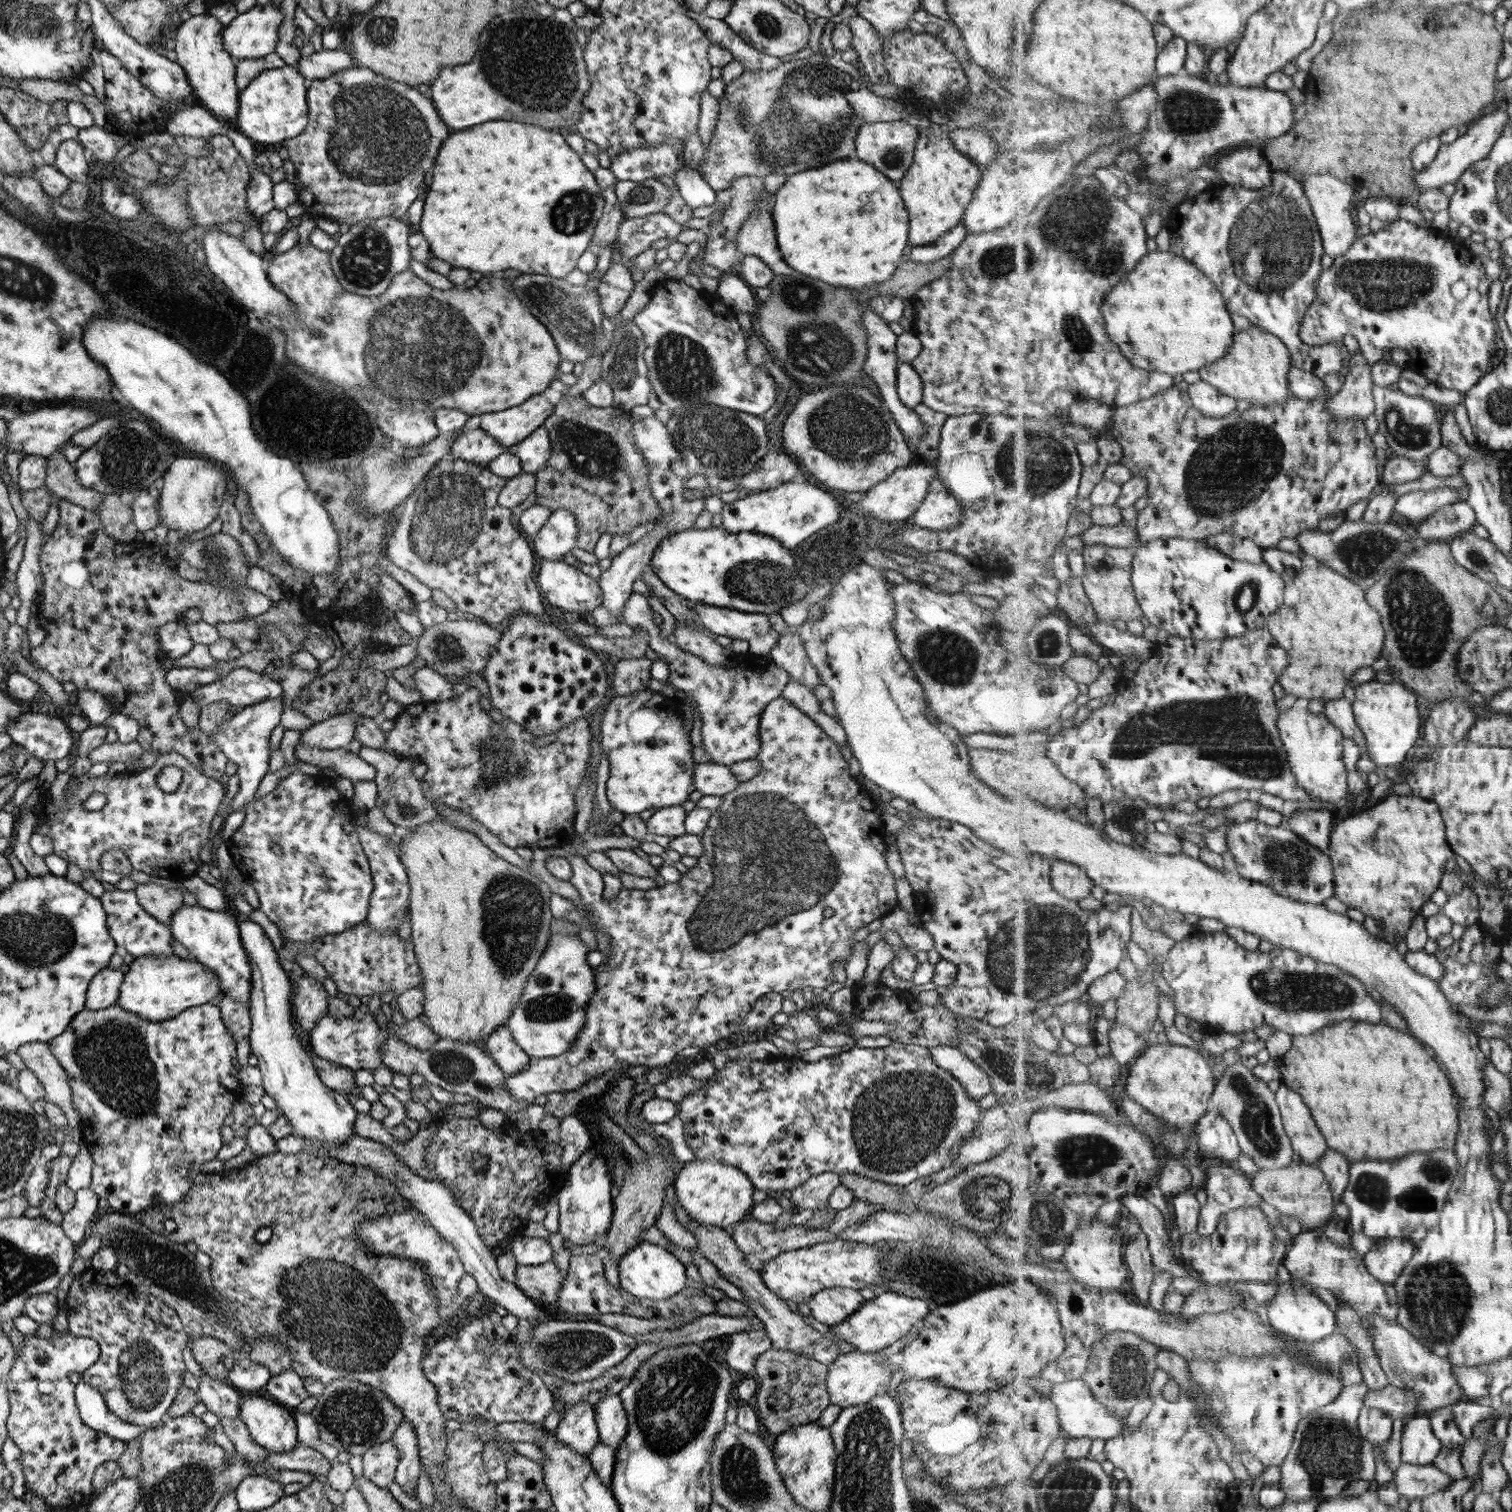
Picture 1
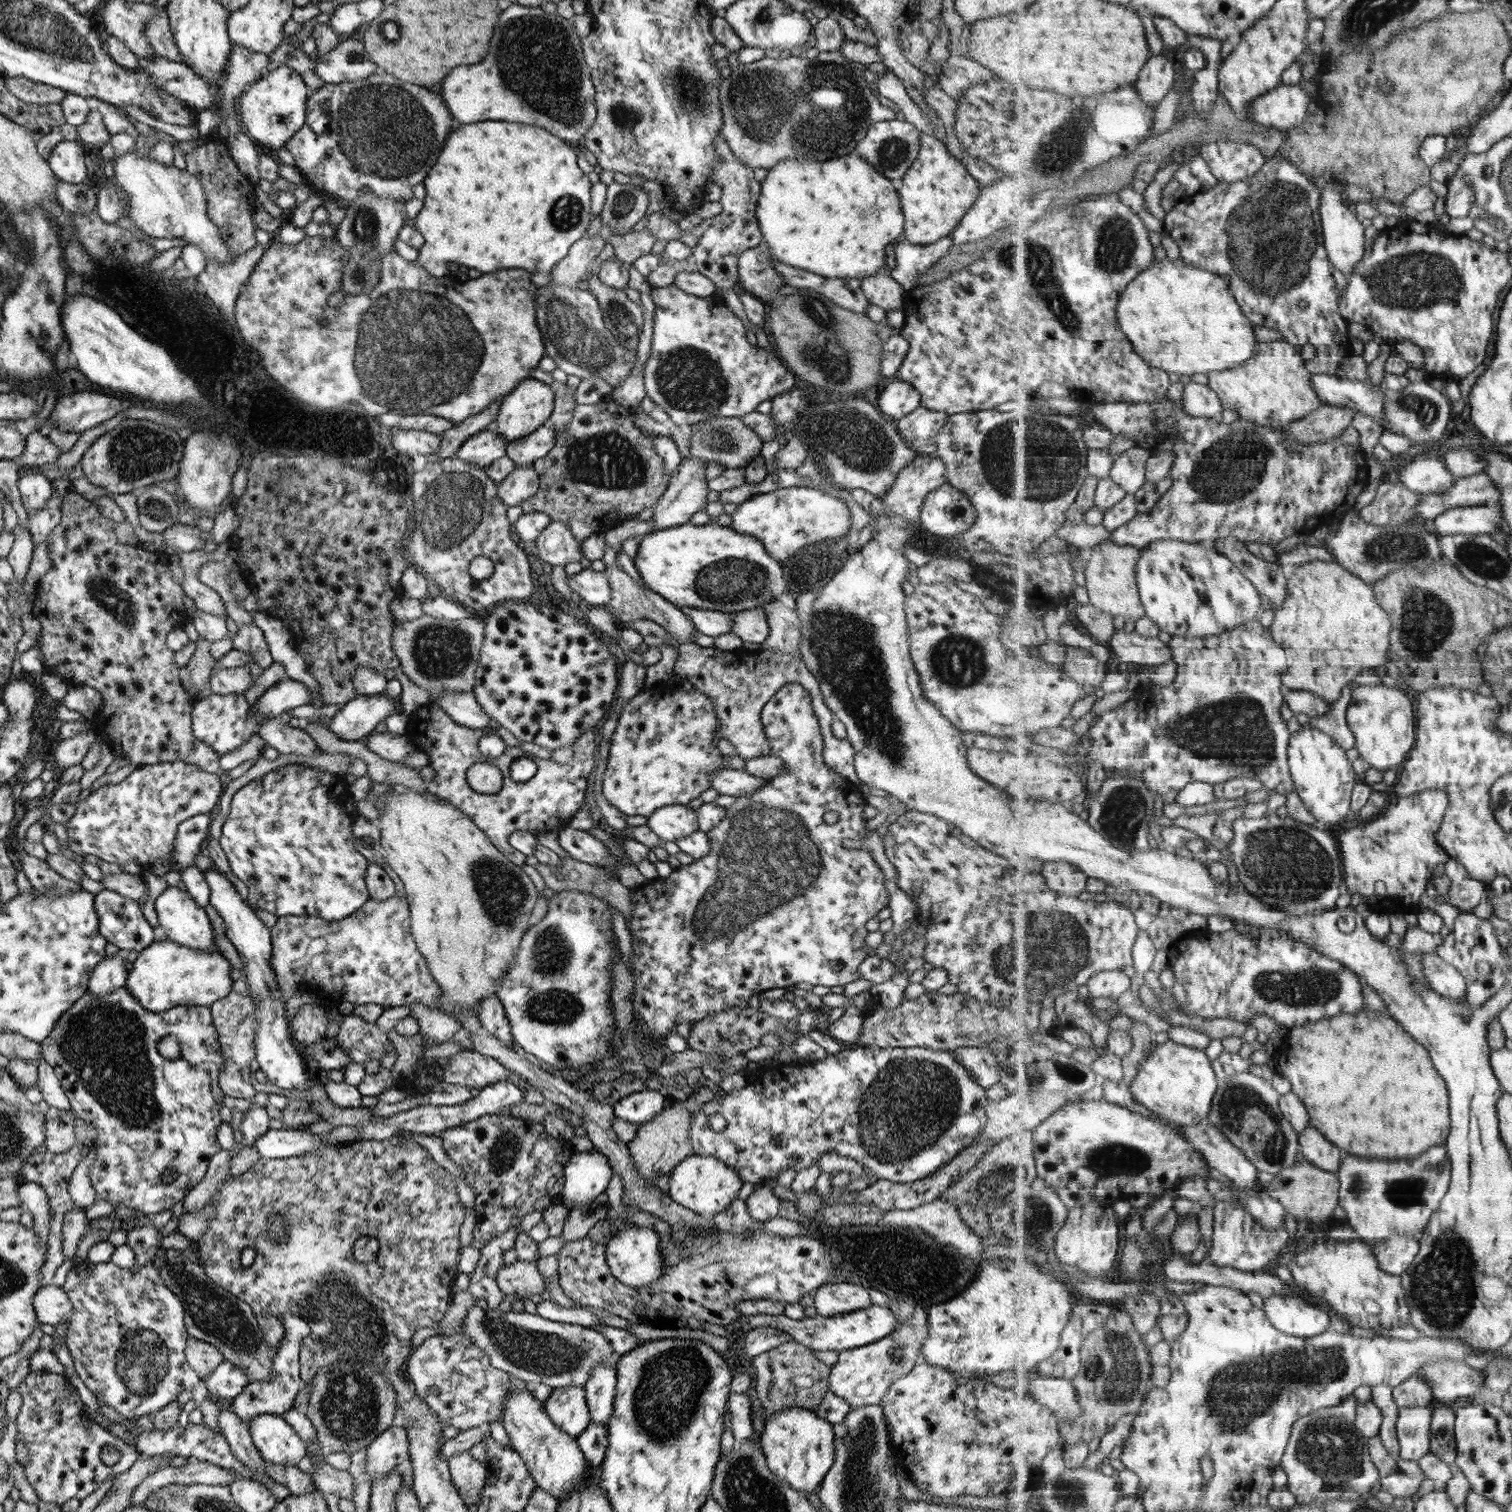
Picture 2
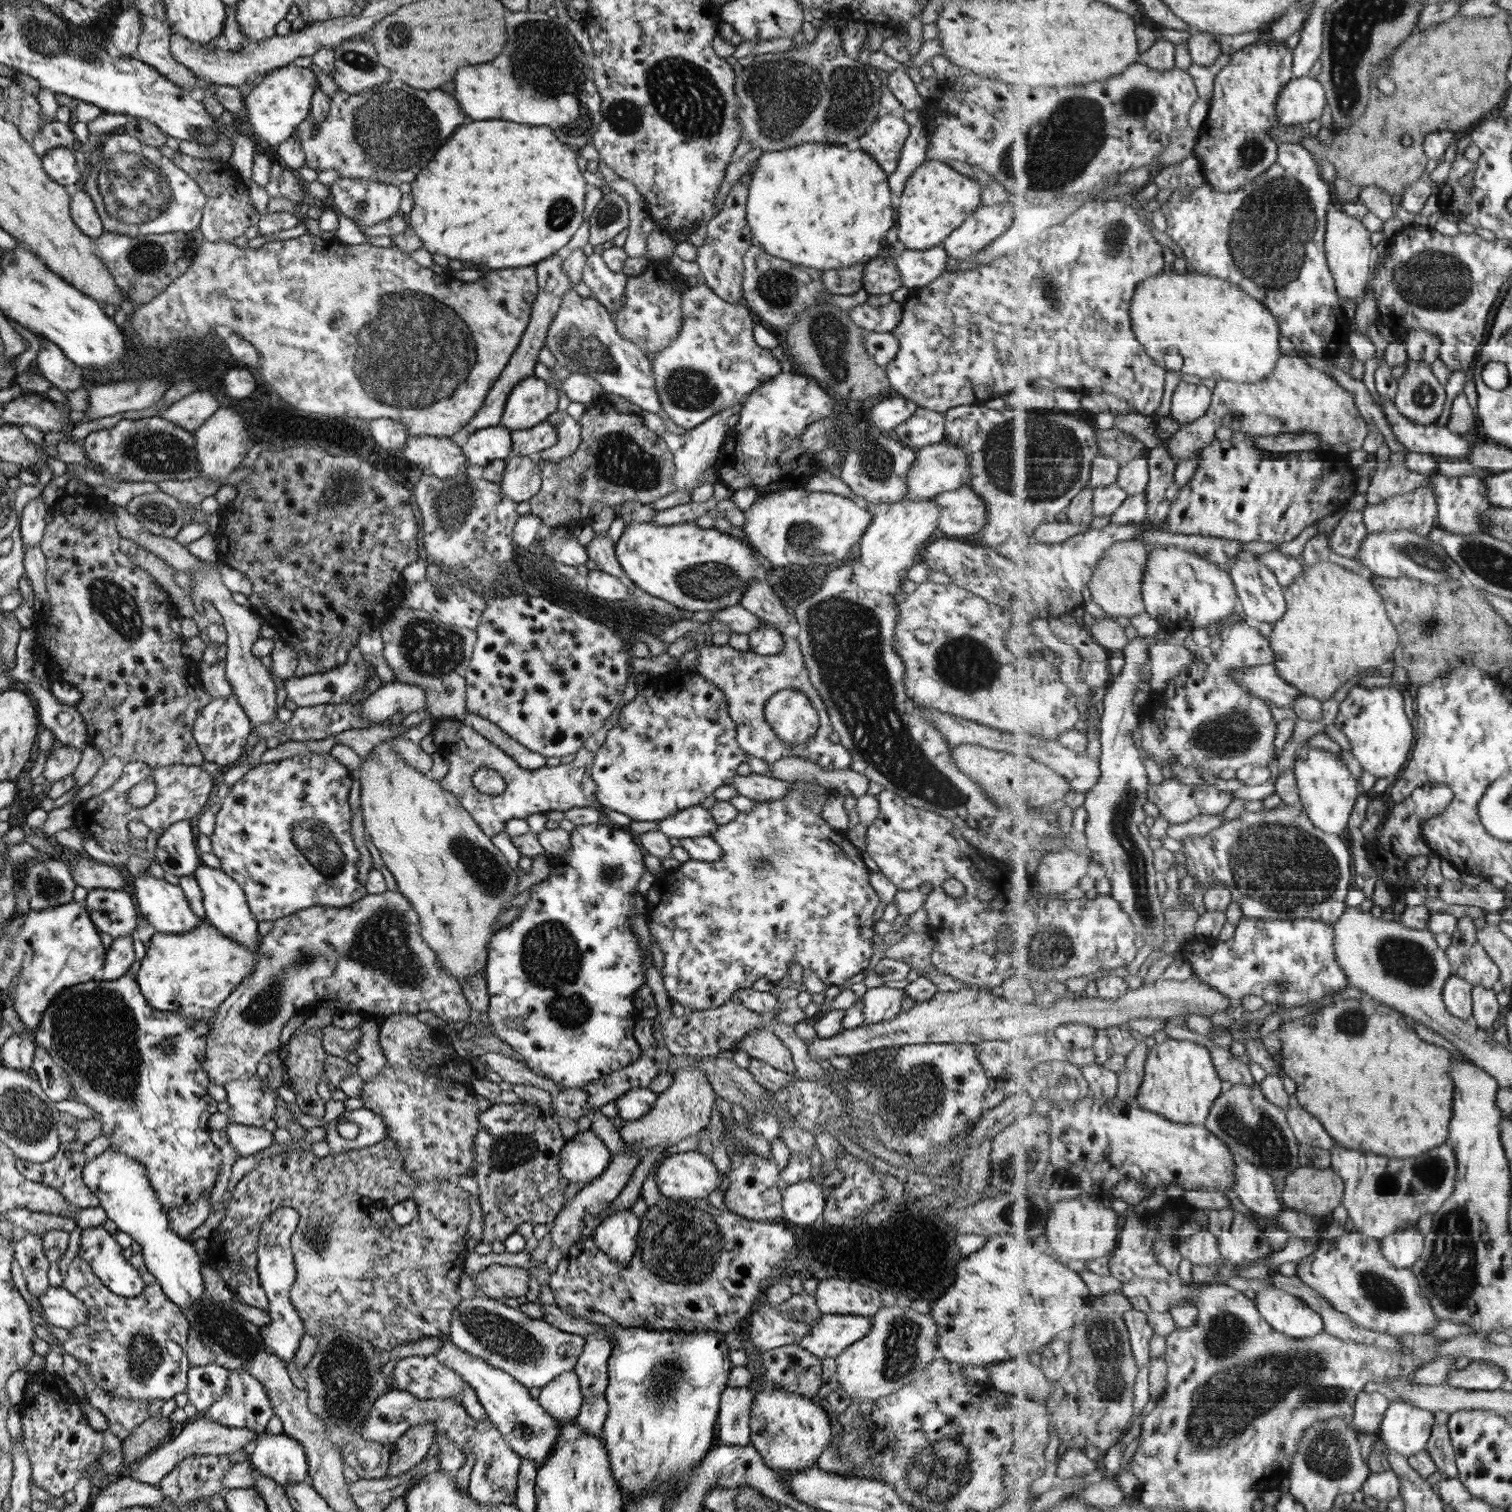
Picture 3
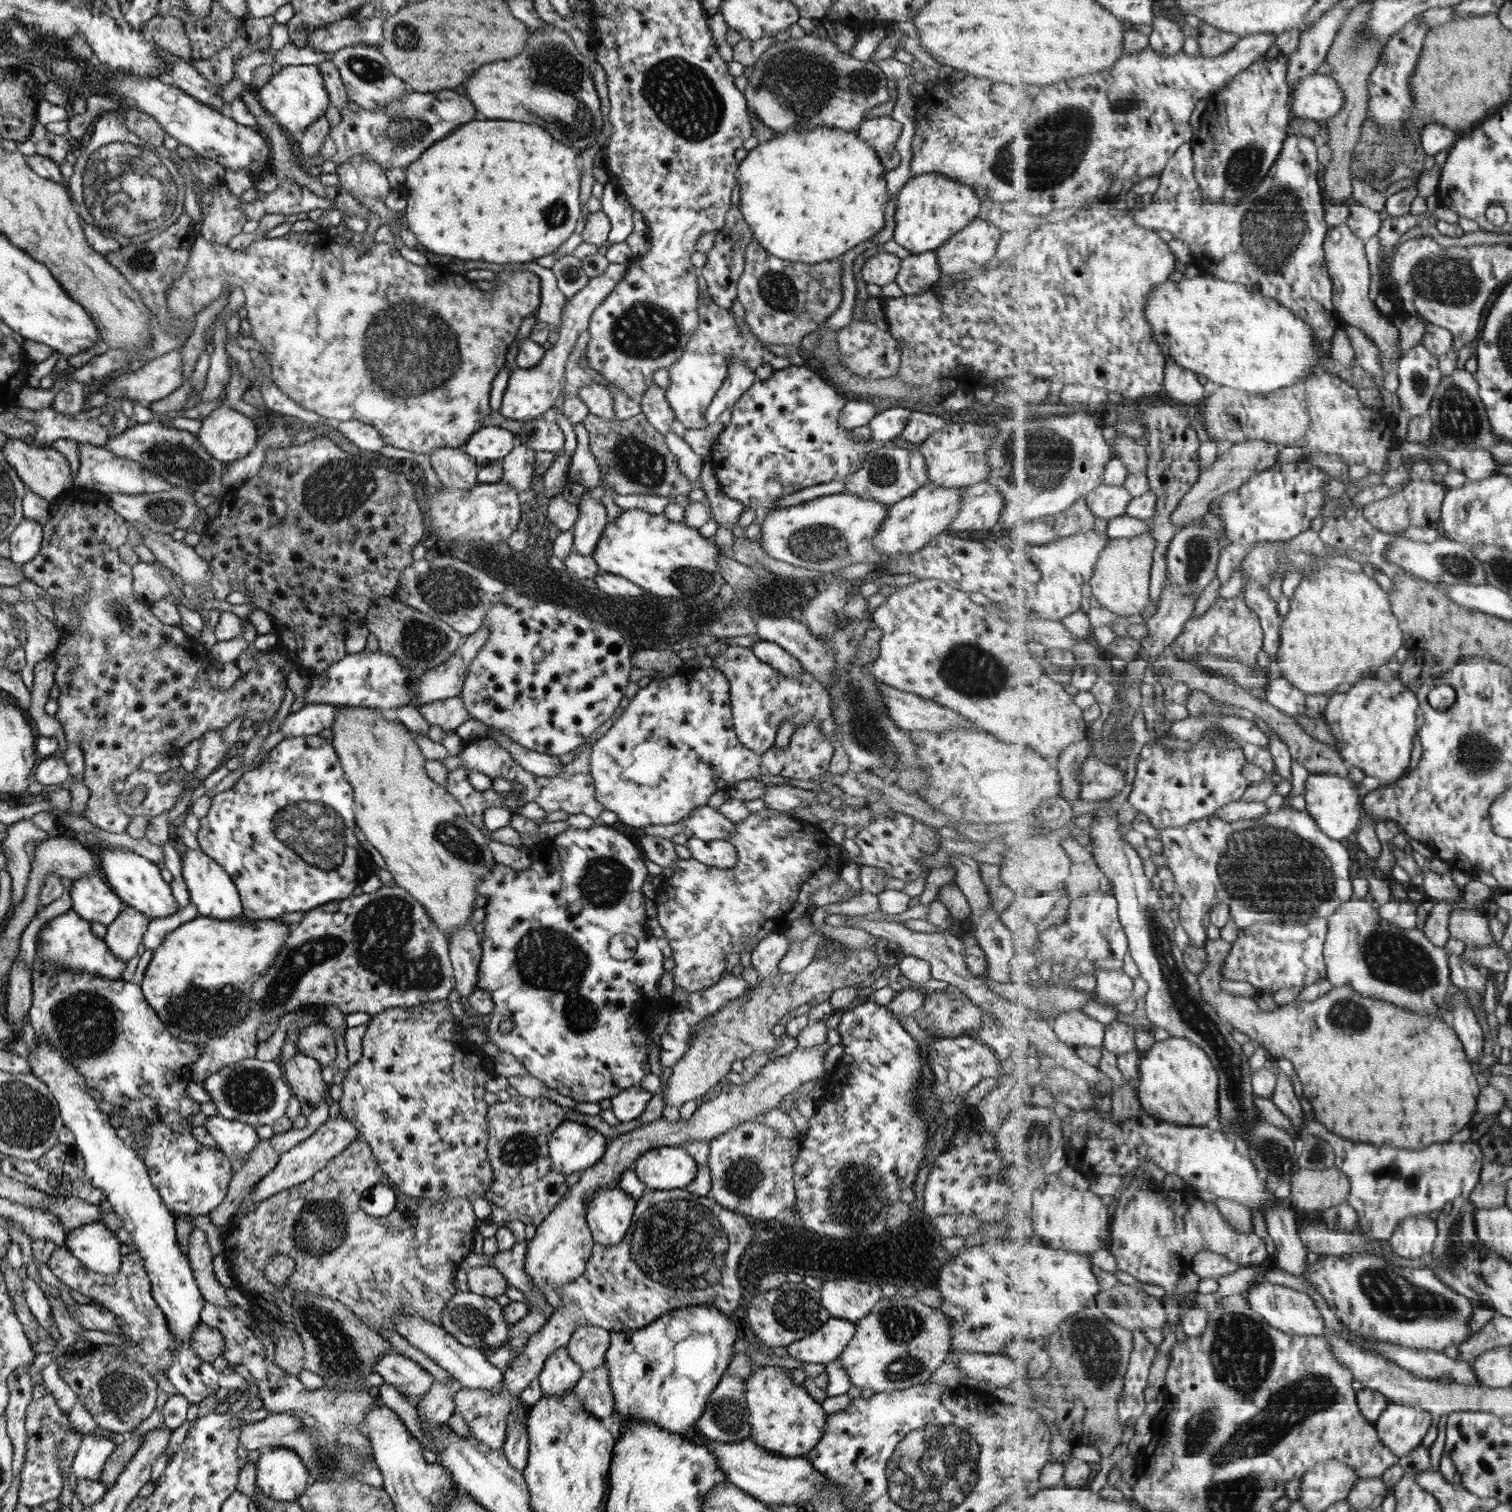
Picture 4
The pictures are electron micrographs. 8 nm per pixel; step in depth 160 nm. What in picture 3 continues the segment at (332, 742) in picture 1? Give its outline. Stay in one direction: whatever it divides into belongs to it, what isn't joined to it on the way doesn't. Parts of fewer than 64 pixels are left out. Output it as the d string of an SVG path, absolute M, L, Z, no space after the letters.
M389 682L381 684L367 698L360 702L362 717L368 726L375 726L389 719L395 712L403 714L423 708L426 701L424 688L403 684L403 682Z

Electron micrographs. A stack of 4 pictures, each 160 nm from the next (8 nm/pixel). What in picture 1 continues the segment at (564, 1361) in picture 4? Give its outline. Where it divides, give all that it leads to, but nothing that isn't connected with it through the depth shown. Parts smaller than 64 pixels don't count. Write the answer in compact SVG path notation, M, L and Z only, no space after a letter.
M586 1399L570 1405L564 1404L553 1433L567 1448L588 1460L590 1450L599 1441L592 1404Z

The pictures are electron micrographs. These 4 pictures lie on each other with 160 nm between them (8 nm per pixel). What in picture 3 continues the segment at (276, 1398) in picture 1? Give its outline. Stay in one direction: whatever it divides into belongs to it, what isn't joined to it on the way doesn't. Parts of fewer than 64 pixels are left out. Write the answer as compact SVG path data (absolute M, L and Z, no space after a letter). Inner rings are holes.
M279 1208L261 1223L256 1248L256 1274L259 1289L264 1292L268 1303L270 1321L265 1326L258 1327L263 1345L279 1358L286 1367L294 1358L299 1337L304 1333L304 1326L297 1311L290 1303L288 1292L294 1279L294 1262L290 1251L290 1236L295 1231L298 1215L295 1210ZM243 1368L228 1370L227 1378L226 1381L229 1386L227 1395L223 1395L221 1399L208 1406L203 1416L227 1428L246 1428L256 1433L264 1431L267 1421L273 1416L274 1412L271 1405L269 1406L268 1397L262 1384Z

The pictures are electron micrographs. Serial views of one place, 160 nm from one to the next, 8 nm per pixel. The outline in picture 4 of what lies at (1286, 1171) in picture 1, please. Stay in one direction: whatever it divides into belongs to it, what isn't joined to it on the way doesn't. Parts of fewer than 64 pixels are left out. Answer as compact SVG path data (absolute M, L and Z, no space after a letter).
M1334 1168L1323 1170L1301 1169L1293 1175L1291 1202L1303 1210L1319 1210L1347 1203L1351 1192L1349 1178Z

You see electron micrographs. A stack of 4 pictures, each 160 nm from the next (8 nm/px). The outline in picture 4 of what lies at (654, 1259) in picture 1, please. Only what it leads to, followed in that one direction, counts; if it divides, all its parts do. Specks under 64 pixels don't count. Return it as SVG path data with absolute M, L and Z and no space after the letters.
M599 1187L586 1202L585 1223L597 1244L617 1245L631 1226L636 1200L619 1187Z

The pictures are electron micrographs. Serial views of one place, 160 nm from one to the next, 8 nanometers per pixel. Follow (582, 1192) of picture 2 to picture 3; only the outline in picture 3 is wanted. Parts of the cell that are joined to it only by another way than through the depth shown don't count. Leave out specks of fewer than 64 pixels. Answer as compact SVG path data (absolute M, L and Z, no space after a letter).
M590 1129L577 1131L571 1140L565 1141L558 1155L557 1166L568 1182L587 1184L598 1177L609 1164L610 1154Z

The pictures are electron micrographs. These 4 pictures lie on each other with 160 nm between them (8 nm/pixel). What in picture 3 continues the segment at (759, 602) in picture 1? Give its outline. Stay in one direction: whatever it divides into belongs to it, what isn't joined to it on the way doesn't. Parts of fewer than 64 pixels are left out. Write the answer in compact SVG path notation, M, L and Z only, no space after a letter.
M630 521L623 527L613 545L614 555L621 570L631 582L635 583L635 586L654 598L691 613L713 612L739 605L739 598L746 586L755 579L763 578L765 570L752 556L746 542L741 542L738 538L714 528L699 527L693 522L657 526L653 522Z

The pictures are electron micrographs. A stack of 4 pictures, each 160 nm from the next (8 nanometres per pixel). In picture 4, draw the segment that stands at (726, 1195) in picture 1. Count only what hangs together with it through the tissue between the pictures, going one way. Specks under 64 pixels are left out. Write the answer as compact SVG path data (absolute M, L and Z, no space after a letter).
M658 1147L641 1154L632 1169L646 1190L683 1189L696 1175L695 1160L683 1147Z

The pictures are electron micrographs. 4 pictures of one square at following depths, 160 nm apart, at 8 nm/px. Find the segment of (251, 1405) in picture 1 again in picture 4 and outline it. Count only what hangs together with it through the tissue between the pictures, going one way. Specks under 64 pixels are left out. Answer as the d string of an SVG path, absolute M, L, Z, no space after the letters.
M281 1447L262 1449L256 1466L256 1487L269 1498L291 1502L306 1489L308 1472L292 1450Z

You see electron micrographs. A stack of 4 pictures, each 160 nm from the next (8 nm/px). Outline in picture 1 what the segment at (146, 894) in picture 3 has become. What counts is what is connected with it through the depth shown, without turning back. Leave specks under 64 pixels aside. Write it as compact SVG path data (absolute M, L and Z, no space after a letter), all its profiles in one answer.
M197 904L183 905L171 915L168 927L172 938L177 940L195 961L214 971L220 992L228 994L248 1010L251 969L239 940L237 918L226 912L207 910Z

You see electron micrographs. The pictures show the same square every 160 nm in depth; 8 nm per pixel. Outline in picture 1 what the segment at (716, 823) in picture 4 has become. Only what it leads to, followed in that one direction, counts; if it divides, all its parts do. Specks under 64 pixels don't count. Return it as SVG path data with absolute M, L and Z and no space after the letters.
M681 805L659 807L644 823L649 833L657 834L657 836L669 836L671 839L686 833L685 817L686 812Z

